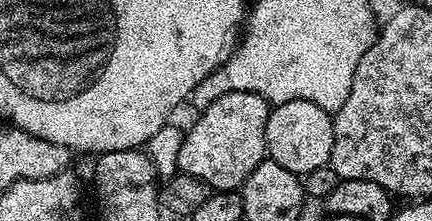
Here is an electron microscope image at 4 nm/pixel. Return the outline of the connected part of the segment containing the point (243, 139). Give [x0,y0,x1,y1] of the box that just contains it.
[178,90,270,192]

